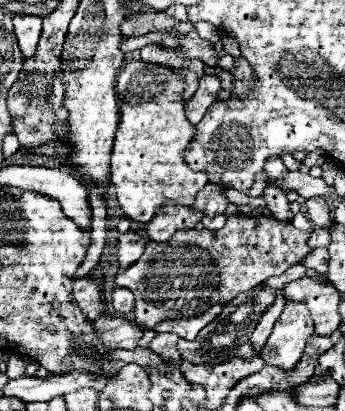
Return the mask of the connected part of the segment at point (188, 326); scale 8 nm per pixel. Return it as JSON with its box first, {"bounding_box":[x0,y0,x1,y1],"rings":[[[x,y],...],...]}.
{"bounding_box":[153,306,221,340],"rings":[[[211,306],[207,312],[191,318],[175,318],[175,320],[161,320],[153,330],[155,332],[175,332],[179,338],[193,340],[201,332],[203,326],[207,326],[221,310],[217,306]]]}

